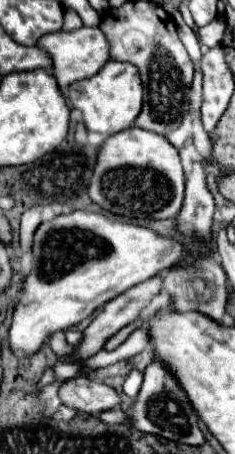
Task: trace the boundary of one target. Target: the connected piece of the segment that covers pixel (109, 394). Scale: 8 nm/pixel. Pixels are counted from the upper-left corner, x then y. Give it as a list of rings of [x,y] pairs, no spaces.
[[[82,375],[64,381],[58,389],[58,395],[62,405],[76,411],[86,411],[90,415],[96,415],[104,409],[114,409],[120,403],[118,393],[112,387],[98,381],[90,381]]]

